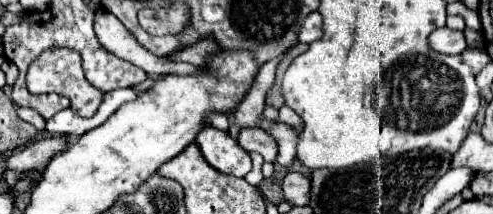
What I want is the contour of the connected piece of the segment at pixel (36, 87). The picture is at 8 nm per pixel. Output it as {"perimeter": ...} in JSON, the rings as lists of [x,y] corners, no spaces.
{"perimeter":[[[53,46],[49,50],[45,50],[27,70],[27,90],[31,94],[39,94],[39,92],[57,92],[61,96],[67,96],[71,100],[71,110],[77,112],[79,116],[83,118],[91,118],[101,100],[103,100],[103,94],[87,84],[85,80],[85,74],[83,74],[83,68],[81,68],[81,56],[77,50],[71,50],[71,48],[61,48],[61,46]]]}

